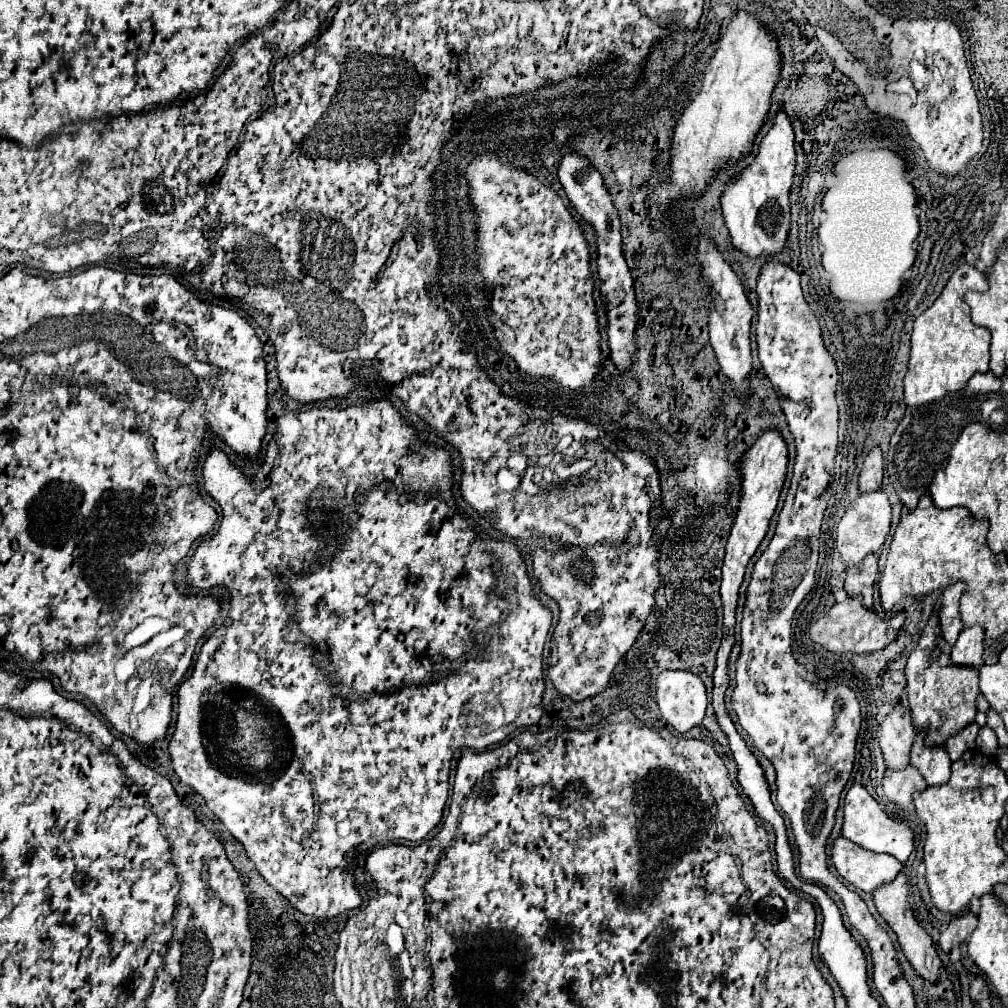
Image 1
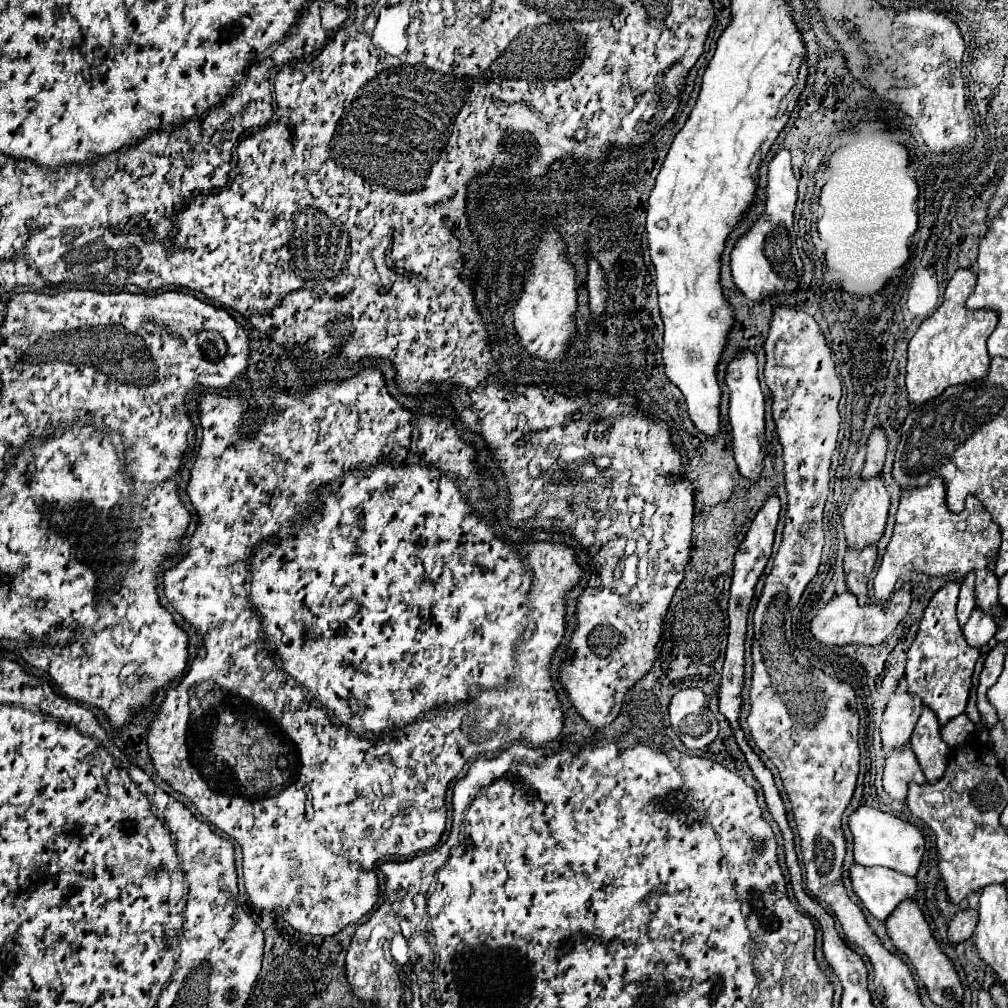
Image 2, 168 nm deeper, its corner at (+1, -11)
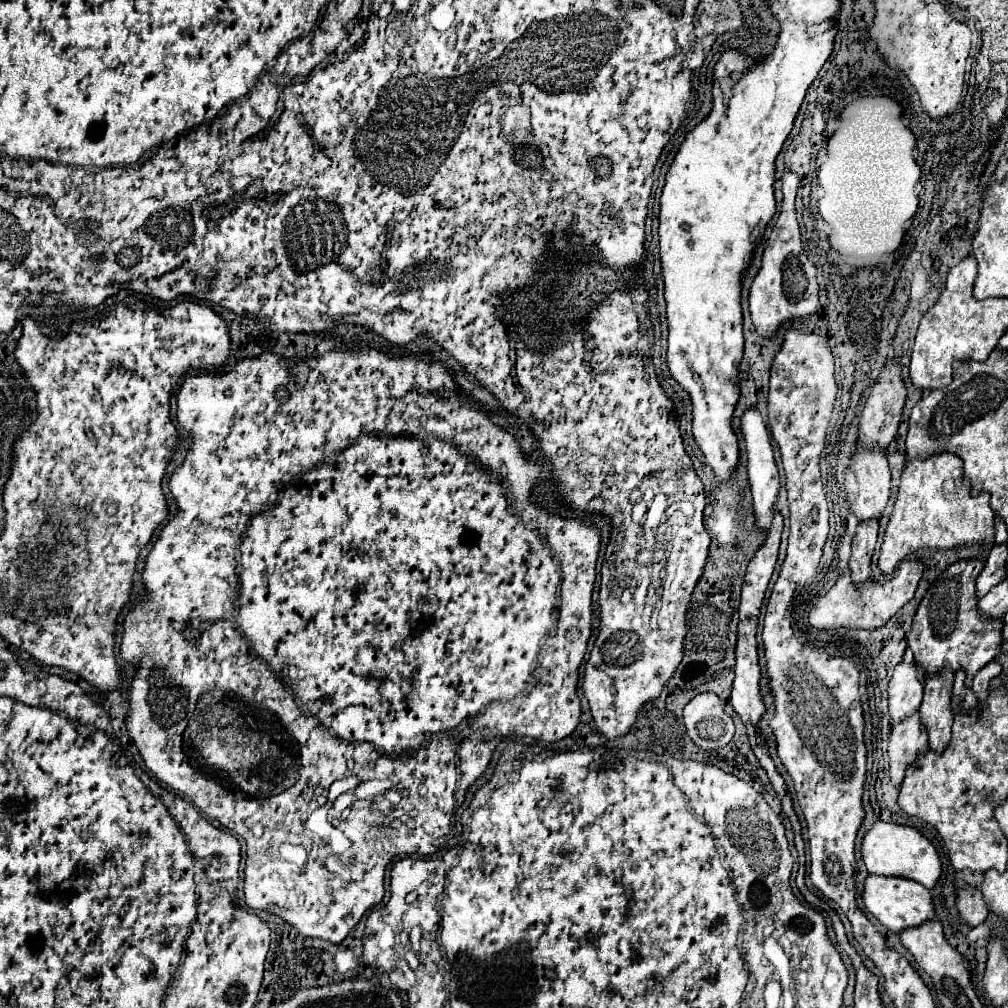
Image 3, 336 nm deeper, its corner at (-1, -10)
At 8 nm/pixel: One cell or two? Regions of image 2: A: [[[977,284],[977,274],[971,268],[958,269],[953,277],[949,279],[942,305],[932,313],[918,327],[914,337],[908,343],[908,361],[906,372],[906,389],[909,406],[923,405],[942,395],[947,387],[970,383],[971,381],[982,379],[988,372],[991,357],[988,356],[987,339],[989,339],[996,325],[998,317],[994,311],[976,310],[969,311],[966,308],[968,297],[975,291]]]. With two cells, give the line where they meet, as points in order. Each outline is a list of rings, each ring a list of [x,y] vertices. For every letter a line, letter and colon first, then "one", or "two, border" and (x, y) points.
A: one

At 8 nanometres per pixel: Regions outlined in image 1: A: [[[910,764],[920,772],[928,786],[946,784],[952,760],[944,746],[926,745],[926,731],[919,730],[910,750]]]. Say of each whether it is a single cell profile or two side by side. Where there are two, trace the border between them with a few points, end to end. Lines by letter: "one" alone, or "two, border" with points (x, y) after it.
A: one

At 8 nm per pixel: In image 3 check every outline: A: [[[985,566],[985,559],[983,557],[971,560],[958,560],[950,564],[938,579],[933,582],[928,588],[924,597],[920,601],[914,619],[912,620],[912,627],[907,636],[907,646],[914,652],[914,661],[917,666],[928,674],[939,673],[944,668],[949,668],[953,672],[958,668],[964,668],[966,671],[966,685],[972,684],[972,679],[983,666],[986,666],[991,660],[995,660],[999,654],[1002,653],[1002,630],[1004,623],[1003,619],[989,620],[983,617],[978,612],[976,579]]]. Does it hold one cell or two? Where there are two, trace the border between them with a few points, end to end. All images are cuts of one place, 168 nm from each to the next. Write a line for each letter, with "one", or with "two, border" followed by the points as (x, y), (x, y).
A: one

